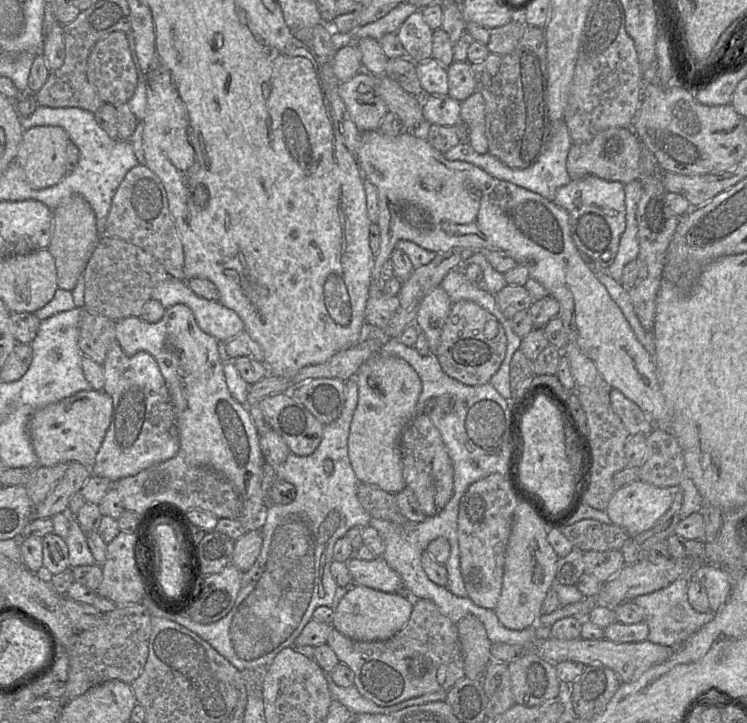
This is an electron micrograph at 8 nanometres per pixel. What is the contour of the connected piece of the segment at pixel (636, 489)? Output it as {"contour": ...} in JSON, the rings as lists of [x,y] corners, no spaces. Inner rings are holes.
{"contour":[[[636,480],[615,491],[605,510],[611,521],[629,531],[632,537],[650,530],[668,511],[674,500],[674,490]]]}

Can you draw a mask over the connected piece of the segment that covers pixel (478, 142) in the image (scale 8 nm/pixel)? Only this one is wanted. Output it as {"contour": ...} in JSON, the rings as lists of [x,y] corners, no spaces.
{"contour":[[[479,91],[460,104],[461,120],[468,129],[468,143],[479,154],[488,152],[485,136],[485,101]]]}

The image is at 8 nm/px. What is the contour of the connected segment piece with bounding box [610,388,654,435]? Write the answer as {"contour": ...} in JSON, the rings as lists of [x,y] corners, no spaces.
{"contour":[[[618,389],[610,390],[610,402],[614,412],[619,416],[630,435],[638,433],[647,435],[654,428],[649,416]]]}

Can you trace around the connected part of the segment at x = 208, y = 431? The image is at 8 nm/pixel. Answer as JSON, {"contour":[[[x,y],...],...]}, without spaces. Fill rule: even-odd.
{"contour":[[[184,304],[166,309],[156,323],[148,323],[140,317],[115,322],[116,342],[126,355],[143,351],[156,360],[170,390],[180,453],[186,463],[212,469],[229,481],[242,499],[238,521],[247,531],[261,531],[268,509],[261,489],[266,461],[259,445],[260,435],[247,406],[239,404],[228,390],[218,341],[201,330],[191,309]]]}

